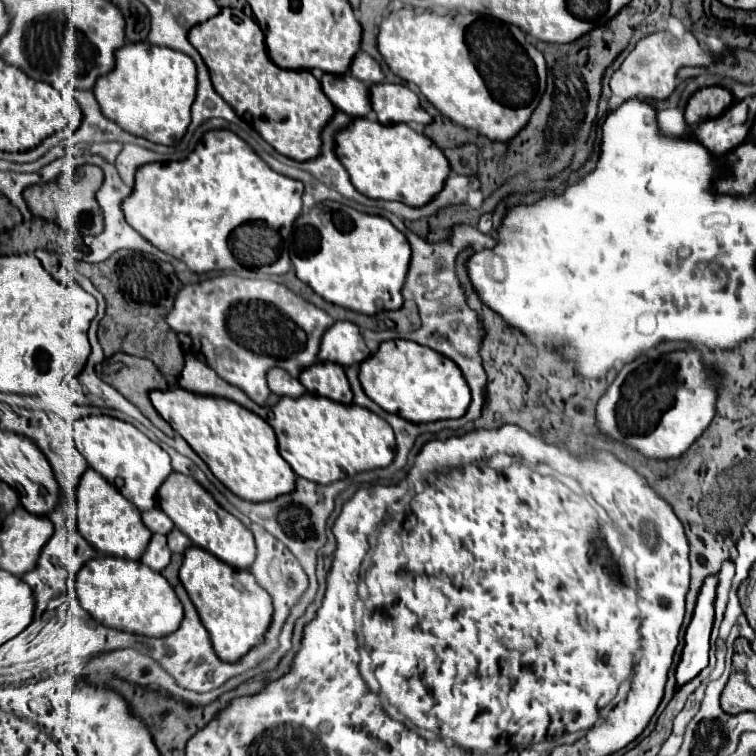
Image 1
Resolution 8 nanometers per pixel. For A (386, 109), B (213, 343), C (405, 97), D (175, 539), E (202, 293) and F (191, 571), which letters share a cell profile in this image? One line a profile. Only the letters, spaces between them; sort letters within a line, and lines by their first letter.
A C
B E
D
F

